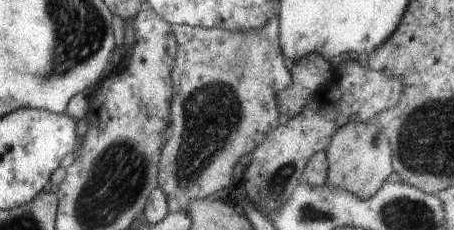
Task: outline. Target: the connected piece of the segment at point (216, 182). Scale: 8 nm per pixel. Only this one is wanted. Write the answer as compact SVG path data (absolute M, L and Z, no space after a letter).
M277 17L269 19L260 29L249 29L247 32L187 24L174 27L179 43L177 65L173 69L175 97L172 100L170 134L163 145L160 164L160 186L167 193L170 211L185 209L185 212L191 212L195 201L217 197L217 191L231 183L229 177L239 157L252 153L264 141L265 135L279 125L275 97L291 83L291 75L285 67L286 63L283 63L282 49L279 47L279 27Z

